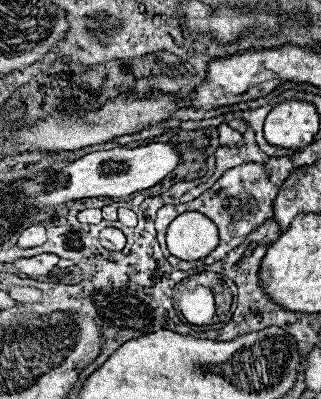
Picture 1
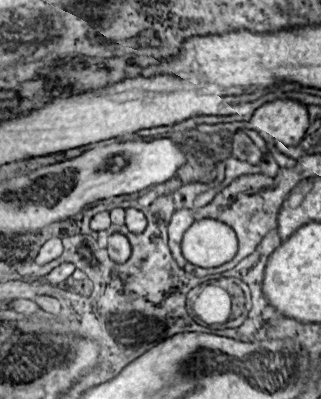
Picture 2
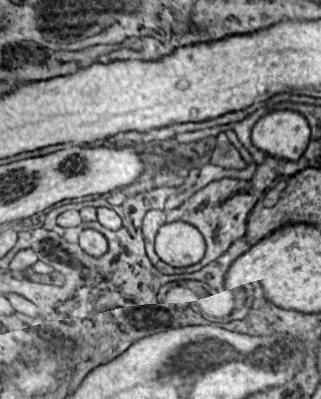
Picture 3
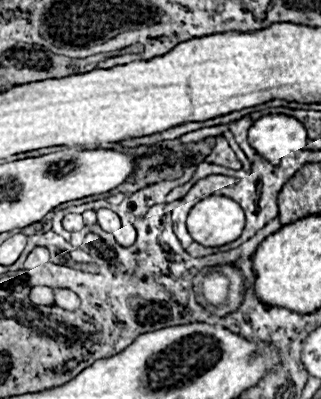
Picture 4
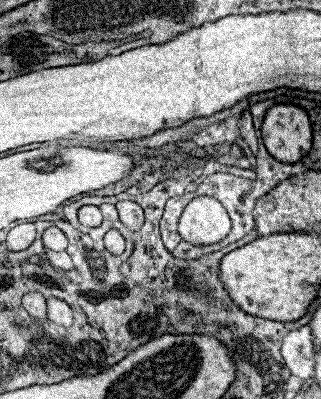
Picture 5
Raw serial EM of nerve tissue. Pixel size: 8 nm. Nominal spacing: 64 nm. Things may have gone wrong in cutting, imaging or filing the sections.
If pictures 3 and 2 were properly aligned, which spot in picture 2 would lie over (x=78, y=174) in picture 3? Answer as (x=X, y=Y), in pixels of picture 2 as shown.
(x=108, y=171)

